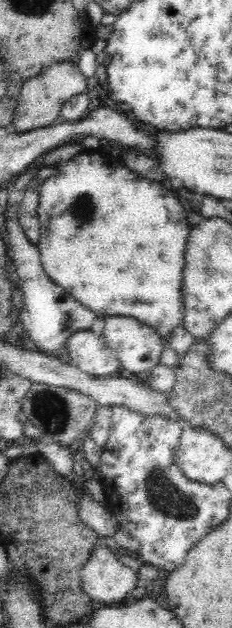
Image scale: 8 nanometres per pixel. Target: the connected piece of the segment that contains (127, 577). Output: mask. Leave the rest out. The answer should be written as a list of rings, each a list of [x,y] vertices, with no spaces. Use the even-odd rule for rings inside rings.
[[[98,540],[80,571],[82,590],[97,603],[115,603],[138,586],[137,572],[118,560],[118,555]]]

